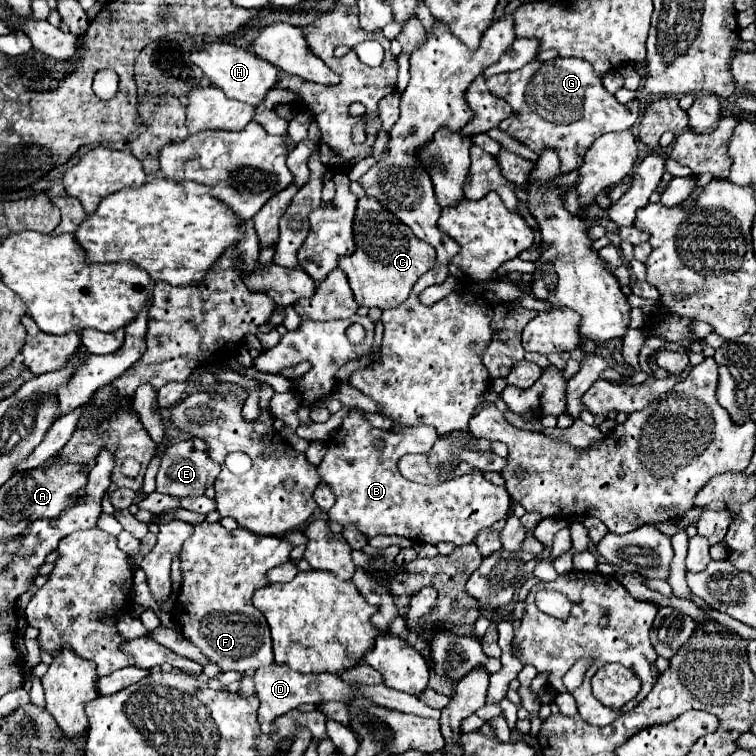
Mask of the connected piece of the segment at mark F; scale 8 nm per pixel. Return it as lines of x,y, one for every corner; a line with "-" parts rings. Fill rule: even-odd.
200,523
194,527
194,535
186,539
180,555
180,567
182,567
182,589
174,603
174,615
180,627
180,633
192,641
202,655
218,665
222,671
248,671
258,669
264,665
274,663
272,655
272,639
270,629
260,611
252,605
252,593
264,585
268,585
266,571
290,561
292,545
282,541
280,537
272,535
258,535
248,529
236,527
232,531
224,529
220,523

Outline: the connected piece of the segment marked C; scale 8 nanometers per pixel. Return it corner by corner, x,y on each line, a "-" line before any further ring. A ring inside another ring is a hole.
364,195
358,199
354,215
354,241
356,251
350,257
340,257
338,265
348,275
350,289
358,305
366,307
396,307
408,299
414,283
434,265
436,251
432,245
420,241
408,225
394,213
384,209
376,197

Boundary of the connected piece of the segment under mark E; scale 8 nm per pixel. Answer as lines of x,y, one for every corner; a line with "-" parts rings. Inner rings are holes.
180,441
162,453
156,491
174,497
203,495
220,469
220,463
212,461
208,453
196,451
192,441

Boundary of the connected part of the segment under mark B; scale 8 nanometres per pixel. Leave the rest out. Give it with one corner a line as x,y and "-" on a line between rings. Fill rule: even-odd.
352,409
340,429
328,441
328,451
318,465
318,473
336,495
334,507
328,511
330,521
356,525
362,535
400,535
422,543
450,541
466,545
476,539
480,529
504,519
510,511
510,495
484,479
474,469
466,475
440,481
438,485
420,485
408,481
398,471
400,457
408,453
428,453
438,439
432,427
414,427
398,433
374,429
362,419
364,411

